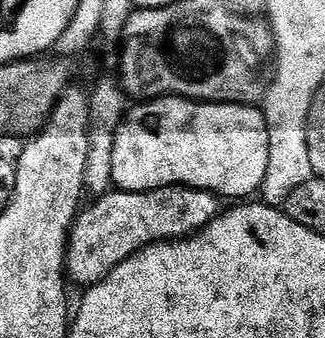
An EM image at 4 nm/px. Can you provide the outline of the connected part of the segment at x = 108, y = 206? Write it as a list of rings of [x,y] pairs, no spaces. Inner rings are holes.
[[[177,185],[150,191],[114,189],[105,192],[92,203],[92,207],[77,214],[70,230],[66,259],[69,280],[83,287],[101,283],[128,256],[147,246],[148,242],[159,242],[170,225],[177,226],[177,234],[181,236],[195,234],[210,221],[212,201],[213,196],[207,192]],[[169,211],[176,211],[176,215],[172,216]]]

